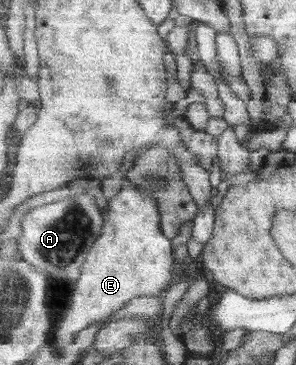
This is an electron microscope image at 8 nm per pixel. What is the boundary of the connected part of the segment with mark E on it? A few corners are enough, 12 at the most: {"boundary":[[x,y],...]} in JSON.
{"boundary":[[124,180],[53,332],[57,348],[136,297],[176,258],[156,198]]}

